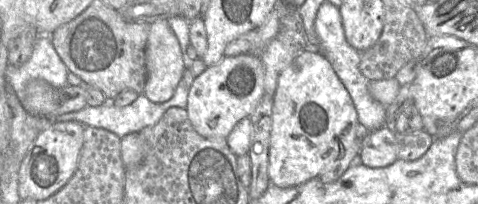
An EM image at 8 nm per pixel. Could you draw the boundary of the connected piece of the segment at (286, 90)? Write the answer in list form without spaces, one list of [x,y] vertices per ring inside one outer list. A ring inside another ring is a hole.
[[[318,49],[302,50],[280,73],[273,96],[268,166],[271,184],[289,188],[318,177],[345,146],[353,144],[359,124],[352,98],[328,59]]]

